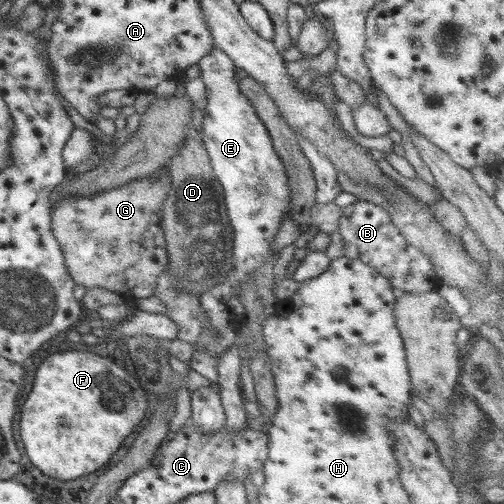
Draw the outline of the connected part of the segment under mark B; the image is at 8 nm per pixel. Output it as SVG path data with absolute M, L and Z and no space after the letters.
M357 201L342 208L339 220L339 232L344 241L344 254L348 258L358 259L375 268L385 276L397 292L408 291L414 294L436 290L441 285L433 264L418 248L412 248L404 236L397 230L384 207Z

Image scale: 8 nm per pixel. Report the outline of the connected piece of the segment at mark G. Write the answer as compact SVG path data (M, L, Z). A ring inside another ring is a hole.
M165 175L160 178L160 180L145 177L124 183L109 191L102 191L101 193L85 197L64 197L62 200L59 200L51 210L51 231L53 232L56 241L60 244L66 268L68 269L69 275L74 279L75 284L81 284L86 289L105 288L106 290L117 292L125 297L127 302L136 298L148 298L149 296L154 295L158 284L158 277L167 267L167 262L169 262L167 250L165 249L164 231L162 229L162 203L167 200L170 189L170 177Z

